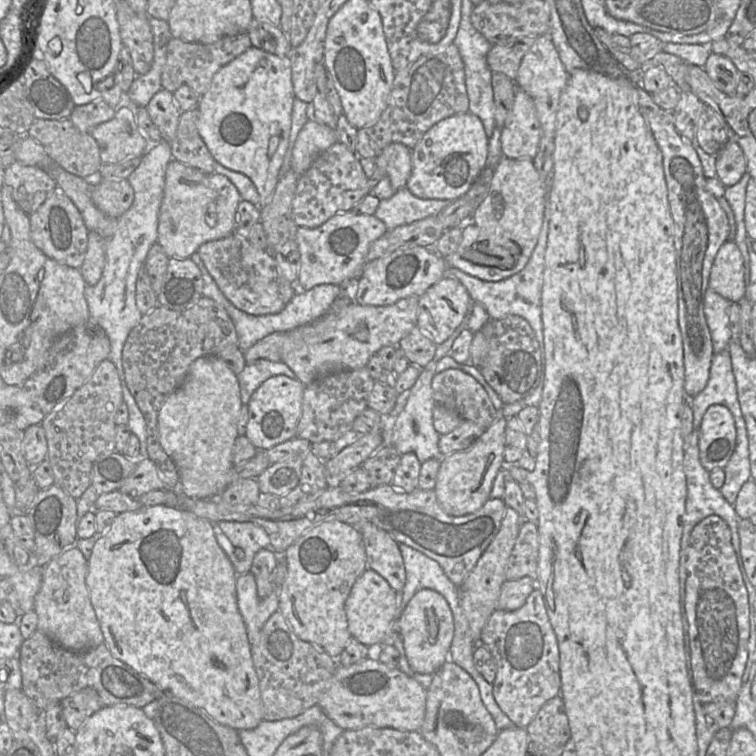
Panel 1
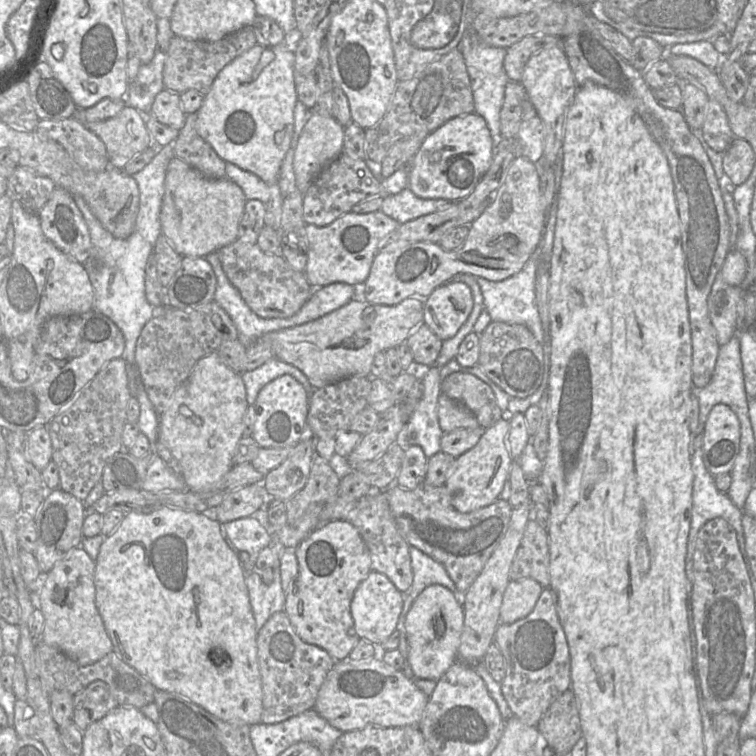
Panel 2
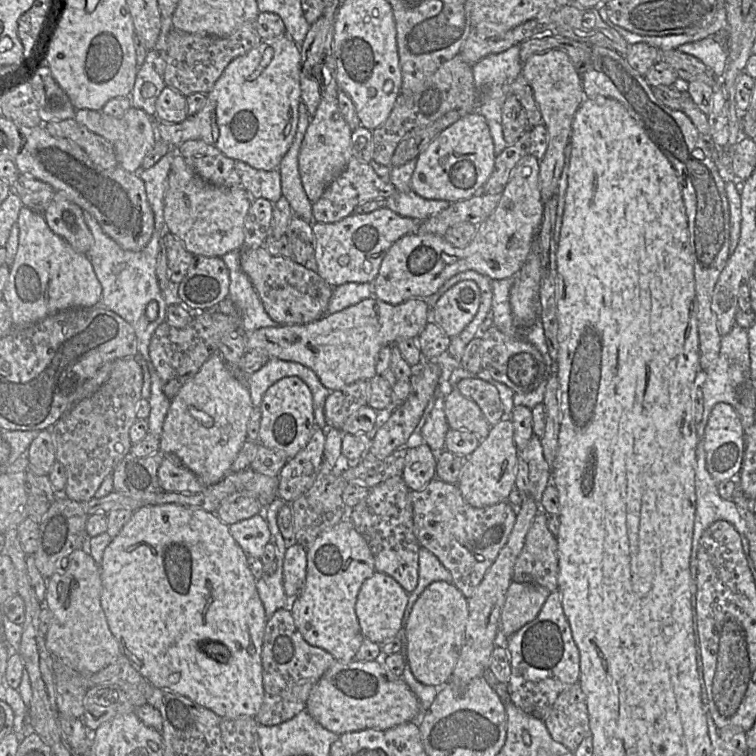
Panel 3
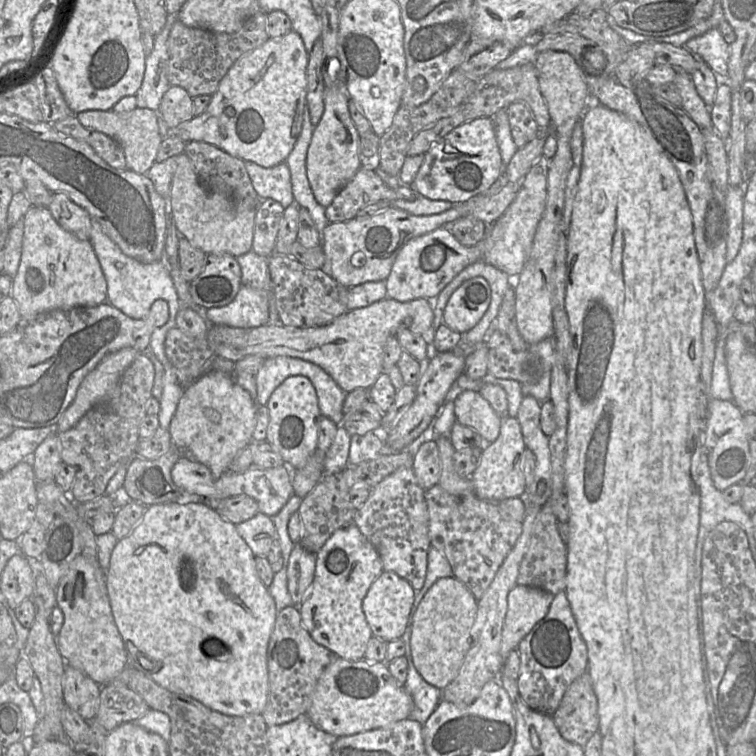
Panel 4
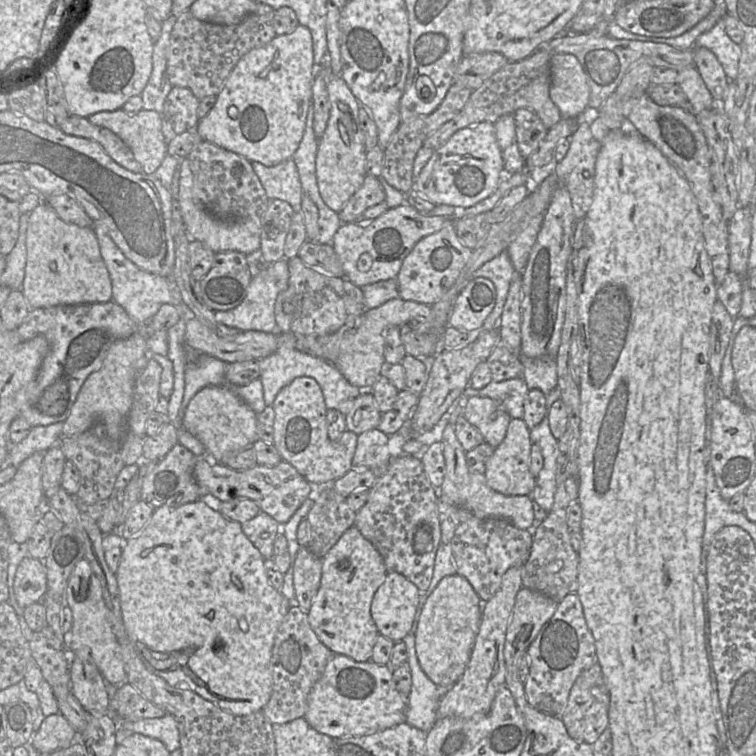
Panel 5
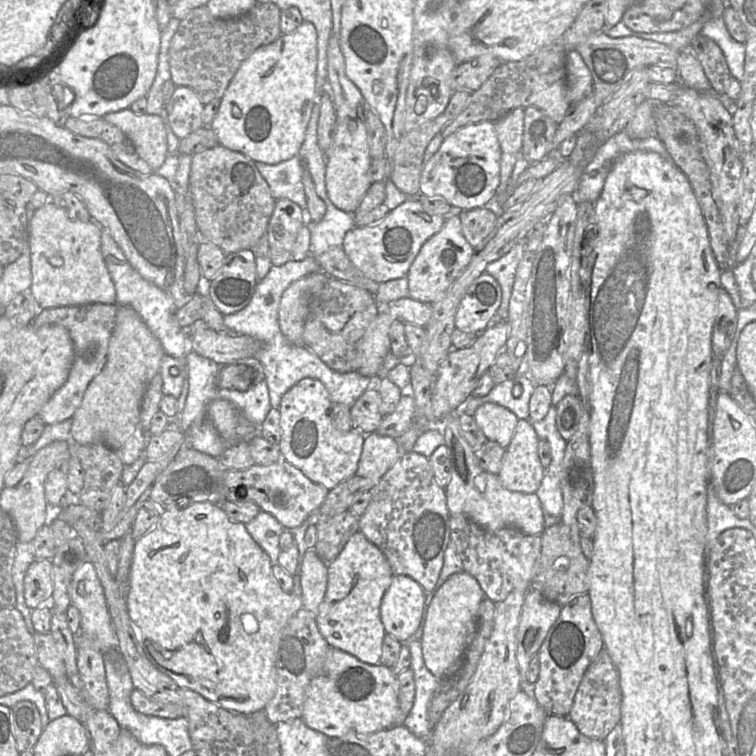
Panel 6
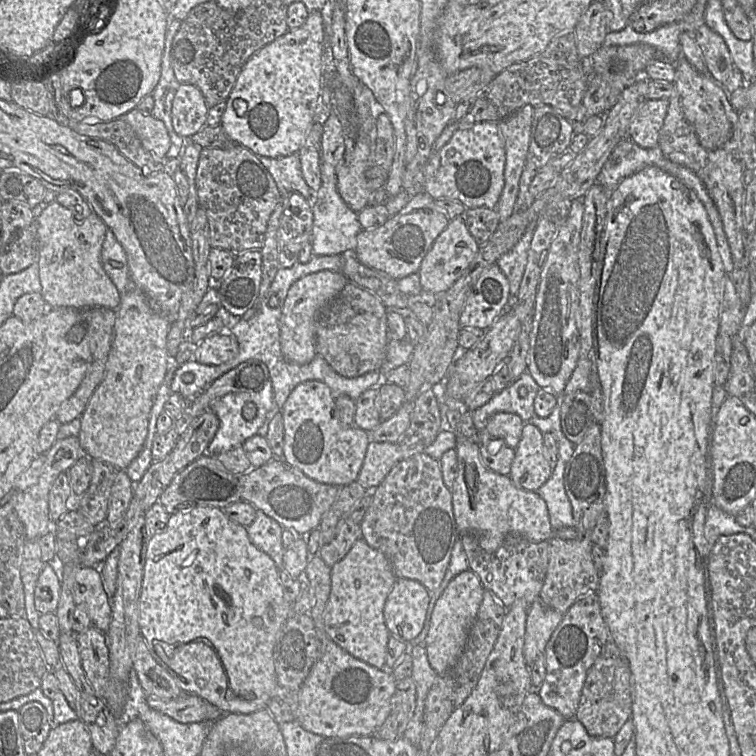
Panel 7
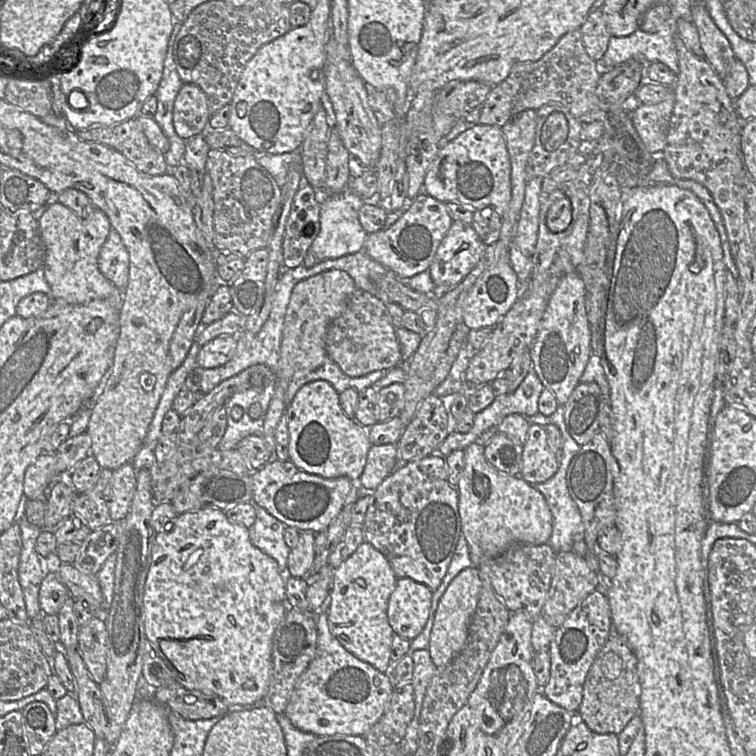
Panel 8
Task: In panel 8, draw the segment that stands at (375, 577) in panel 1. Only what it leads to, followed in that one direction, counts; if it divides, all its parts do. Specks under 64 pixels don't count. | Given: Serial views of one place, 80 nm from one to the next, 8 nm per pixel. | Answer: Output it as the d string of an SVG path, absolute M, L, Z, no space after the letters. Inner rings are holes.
M398 578L387 616L395 634L412 641L423 630L430 613L433 591L411 578Z

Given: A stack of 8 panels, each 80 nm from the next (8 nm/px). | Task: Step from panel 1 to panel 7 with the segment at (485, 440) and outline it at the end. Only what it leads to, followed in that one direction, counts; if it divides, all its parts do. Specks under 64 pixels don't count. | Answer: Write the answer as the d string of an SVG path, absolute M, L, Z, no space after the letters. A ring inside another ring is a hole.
M526 423L508 476L517 487L535 492L550 477L552 470L544 456L543 433Z

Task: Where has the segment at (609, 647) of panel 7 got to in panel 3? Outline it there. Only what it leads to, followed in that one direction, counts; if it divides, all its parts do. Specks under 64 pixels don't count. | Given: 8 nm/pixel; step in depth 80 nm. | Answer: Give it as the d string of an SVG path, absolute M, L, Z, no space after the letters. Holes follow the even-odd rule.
M579 682L562 691L548 716L543 719L551 737L570 751L575 751L590 734L586 696Z

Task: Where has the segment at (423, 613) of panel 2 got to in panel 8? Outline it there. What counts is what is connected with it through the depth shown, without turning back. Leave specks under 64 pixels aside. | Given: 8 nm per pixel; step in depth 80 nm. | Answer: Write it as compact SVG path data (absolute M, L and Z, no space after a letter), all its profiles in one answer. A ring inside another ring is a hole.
M469 567L453 578L441 596L435 612L428 648L436 667L442 667L451 662L464 648L468 628L479 602L481 587L479 570L476 567Z

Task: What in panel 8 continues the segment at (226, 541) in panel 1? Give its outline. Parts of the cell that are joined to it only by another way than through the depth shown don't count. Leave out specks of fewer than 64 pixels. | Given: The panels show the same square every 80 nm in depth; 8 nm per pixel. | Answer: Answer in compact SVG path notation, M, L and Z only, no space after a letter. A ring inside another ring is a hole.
M256 506L256 519L248 528L252 544L263 553L272 557L281 573L287 574L287 560L290 548L284 540L284 530L288 527L272 516L267 510Z

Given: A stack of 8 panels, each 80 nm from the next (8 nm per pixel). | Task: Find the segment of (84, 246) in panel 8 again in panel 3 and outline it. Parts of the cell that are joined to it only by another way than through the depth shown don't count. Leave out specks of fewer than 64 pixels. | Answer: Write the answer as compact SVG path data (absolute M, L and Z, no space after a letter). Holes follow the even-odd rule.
M26 206L20 209L16 224L19 244L2 299L9 307L14 326L28 326L67 309L90 308L100 303L102 286L87 254L75 251L49 228L42 213Z

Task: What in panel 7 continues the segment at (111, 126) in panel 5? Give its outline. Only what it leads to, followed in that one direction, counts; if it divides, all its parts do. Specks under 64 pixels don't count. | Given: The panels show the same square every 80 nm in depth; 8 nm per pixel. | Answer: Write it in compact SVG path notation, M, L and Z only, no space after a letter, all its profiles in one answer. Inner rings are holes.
M134 108L120 118L134 130L143 147L157 161L164 161L170 148L170 136L165 124L153 115L144 114Z

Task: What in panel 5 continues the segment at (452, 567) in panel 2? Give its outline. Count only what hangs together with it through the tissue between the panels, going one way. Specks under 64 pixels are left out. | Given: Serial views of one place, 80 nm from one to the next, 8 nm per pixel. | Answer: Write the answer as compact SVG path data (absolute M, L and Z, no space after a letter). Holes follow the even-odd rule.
M440 496L438 512L441 543L451 548L457 574L469 581L481 601L488 601L500 588L505 572L511 567L522 567L528 559L532 530L520 529L504 519L479 518L465 508L445 502Z

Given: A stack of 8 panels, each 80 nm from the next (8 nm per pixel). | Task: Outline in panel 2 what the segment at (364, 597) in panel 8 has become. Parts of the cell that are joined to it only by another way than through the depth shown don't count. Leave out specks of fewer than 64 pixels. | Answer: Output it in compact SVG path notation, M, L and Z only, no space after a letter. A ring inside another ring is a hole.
M332 520L313 530L295 550L299 571L292 591L286 595L284 611L302 640L323 648L335 661L347 660L360 641L351 615L351 602L358 585L372 571L366 543L348 520Z

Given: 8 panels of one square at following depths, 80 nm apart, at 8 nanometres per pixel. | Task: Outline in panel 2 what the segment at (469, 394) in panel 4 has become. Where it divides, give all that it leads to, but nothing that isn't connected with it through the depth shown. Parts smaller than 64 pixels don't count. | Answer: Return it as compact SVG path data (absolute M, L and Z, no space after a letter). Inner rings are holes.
M441 393L437 406L438 422L443 433L480 427L474 414L464 405Z

